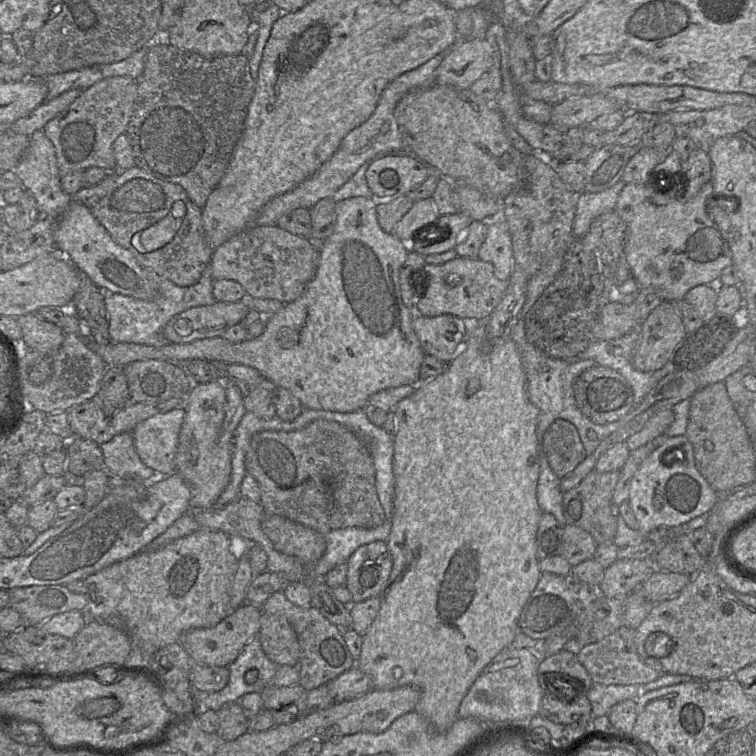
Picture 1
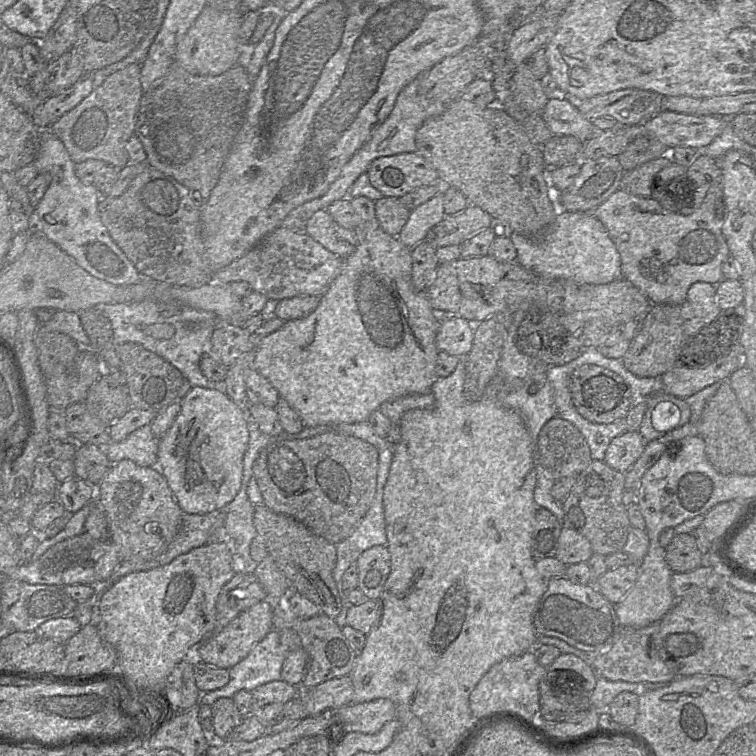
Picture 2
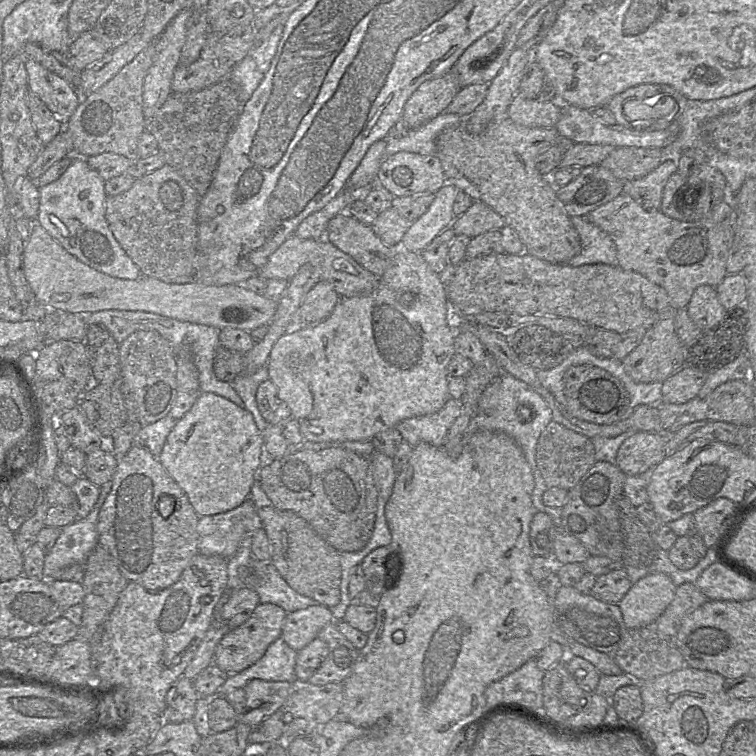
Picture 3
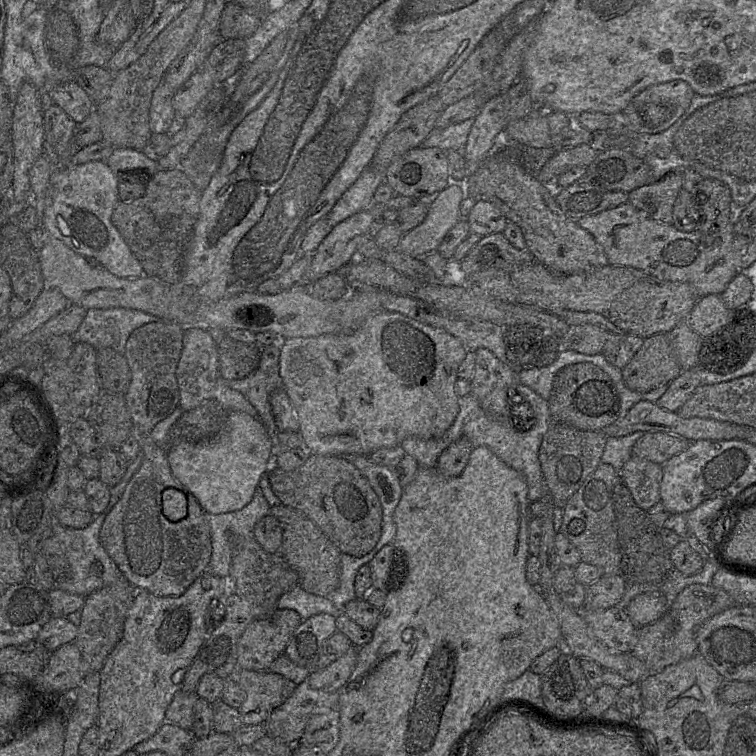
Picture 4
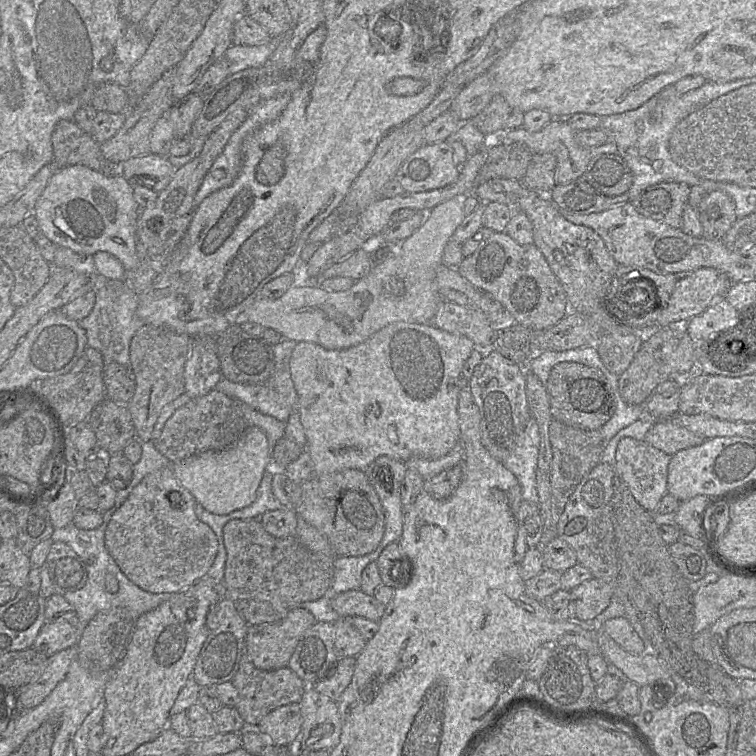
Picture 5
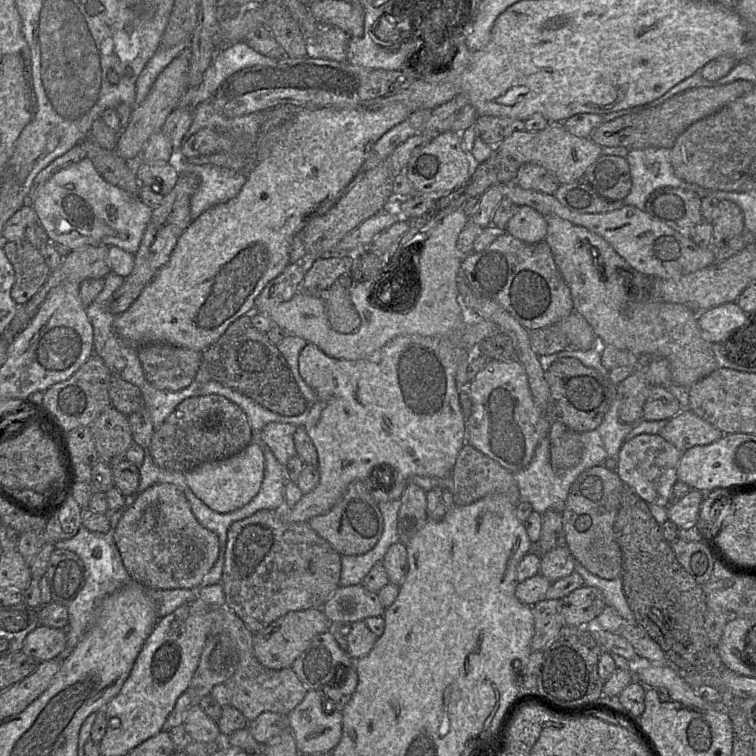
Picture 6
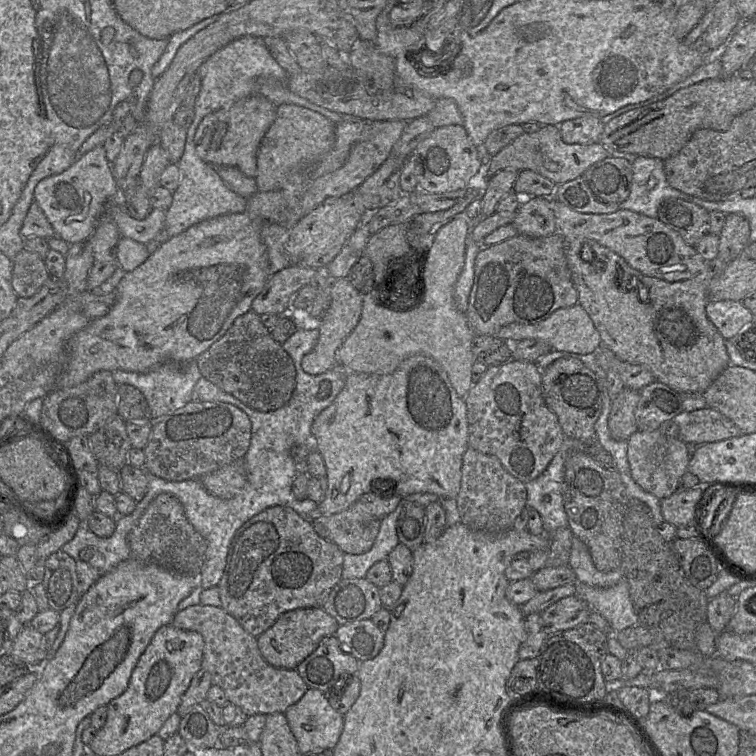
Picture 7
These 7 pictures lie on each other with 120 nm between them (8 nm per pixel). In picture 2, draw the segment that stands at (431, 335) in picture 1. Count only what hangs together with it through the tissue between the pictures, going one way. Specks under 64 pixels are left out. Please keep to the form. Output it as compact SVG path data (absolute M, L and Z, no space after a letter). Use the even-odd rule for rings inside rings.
M452 318L441 322L435 343L439 352L465 358L471 350L473 338L467 320Z

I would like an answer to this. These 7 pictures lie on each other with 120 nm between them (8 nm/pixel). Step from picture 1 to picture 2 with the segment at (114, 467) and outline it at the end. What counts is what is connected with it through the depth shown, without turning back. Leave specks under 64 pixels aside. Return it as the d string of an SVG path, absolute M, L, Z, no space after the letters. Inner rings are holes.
M150 425L136 429L121 442L110 442L105 446L105 454L111 464L128 459L138 466L151 467L160 471L158 466L158 445Z

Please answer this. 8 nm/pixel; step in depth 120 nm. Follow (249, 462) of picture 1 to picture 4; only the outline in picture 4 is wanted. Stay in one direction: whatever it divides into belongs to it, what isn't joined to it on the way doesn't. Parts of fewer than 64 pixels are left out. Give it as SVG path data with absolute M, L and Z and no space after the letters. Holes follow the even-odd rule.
M310 454L307 461L292 471L285 471L272 463L267 473L274 494L282 505L305 513L343 554L363 557L377 545L383 526L381 502L366 476L351 462L340 456Z

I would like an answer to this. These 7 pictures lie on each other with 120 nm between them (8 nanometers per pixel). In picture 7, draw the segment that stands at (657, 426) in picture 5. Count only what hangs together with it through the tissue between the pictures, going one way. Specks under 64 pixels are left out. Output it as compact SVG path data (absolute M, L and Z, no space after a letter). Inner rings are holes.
M706 407L692 411L682 416L676 416L671 421L679 421L678 438L687 445L701 445L736 437L741 434L739 428L719 411Z

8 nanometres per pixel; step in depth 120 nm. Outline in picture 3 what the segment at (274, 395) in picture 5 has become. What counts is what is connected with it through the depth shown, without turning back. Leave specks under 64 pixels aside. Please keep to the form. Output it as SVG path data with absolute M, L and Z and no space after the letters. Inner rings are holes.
M264 366L251 375L241 373L232 382L229 382L243 401L245 409L253 416L261 434L269 424L263 419L258 410L256 392L258 386L268 378L267 368Z

